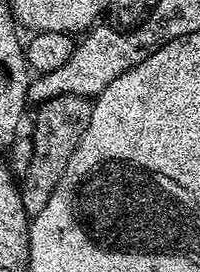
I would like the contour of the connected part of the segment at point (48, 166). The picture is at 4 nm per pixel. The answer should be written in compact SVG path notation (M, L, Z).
M67 94L39 103L35 110L36 123L30 127L34 156L30 159L26 176L18 182L22 208L26 208L29 216L42 212L42 208L46 208L46 203L50 201L50 196L54 196L54 188L58 188L58 180L62 180L62 172L66 172L66 164L70 164L70 156L74 156L78 148L86 132L86 124L90 124L92 102L82 96Z

